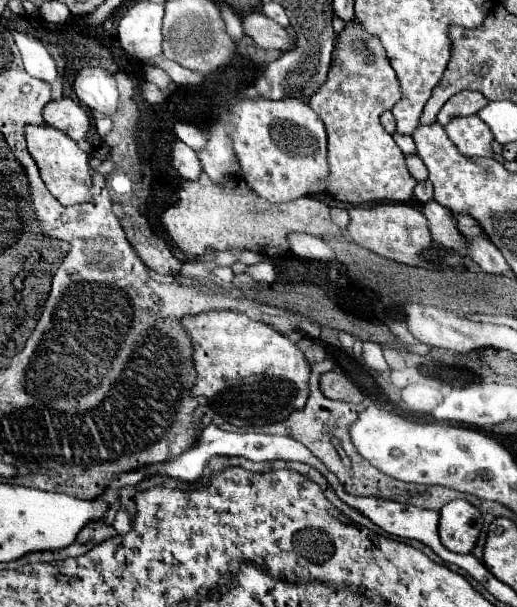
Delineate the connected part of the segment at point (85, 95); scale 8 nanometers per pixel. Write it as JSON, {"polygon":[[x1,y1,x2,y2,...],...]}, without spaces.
{"polygon":[[99,67,81,69,73,85,79,101,95,111,113,115,117,109,117,85,115,77]]}

